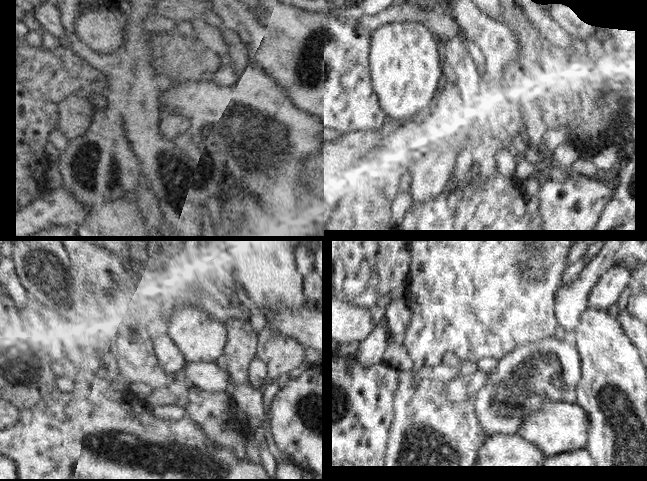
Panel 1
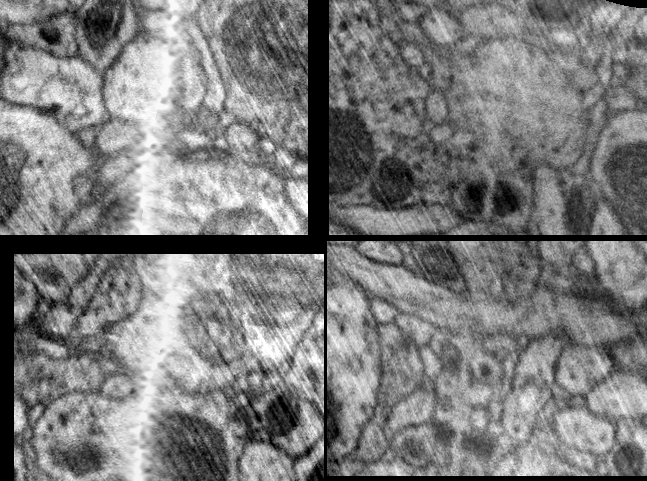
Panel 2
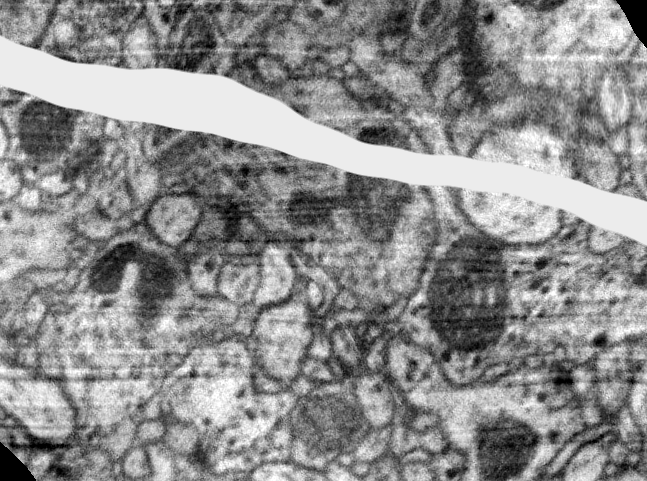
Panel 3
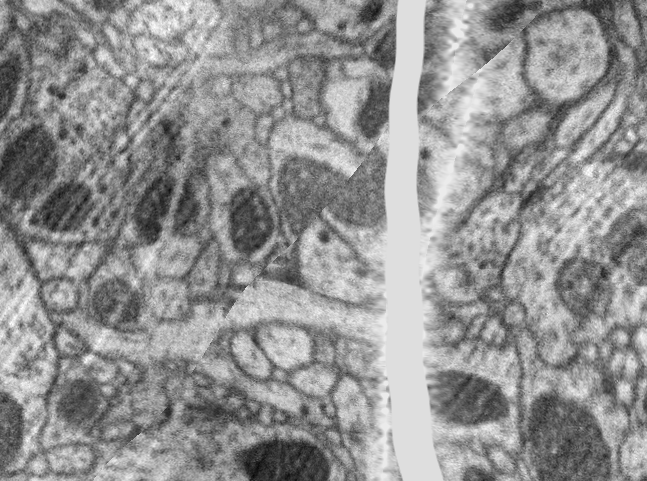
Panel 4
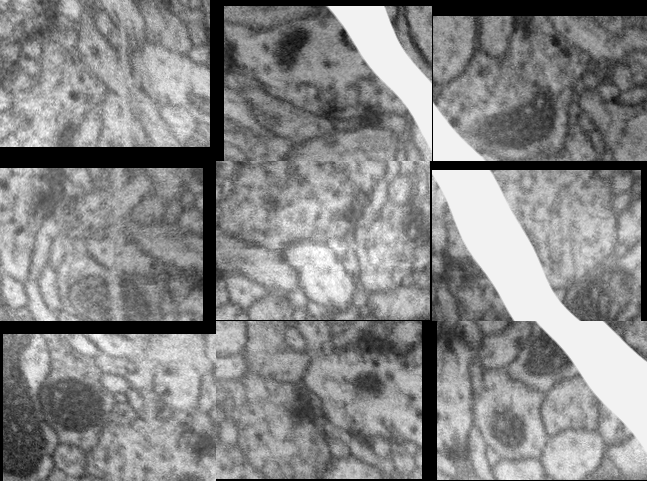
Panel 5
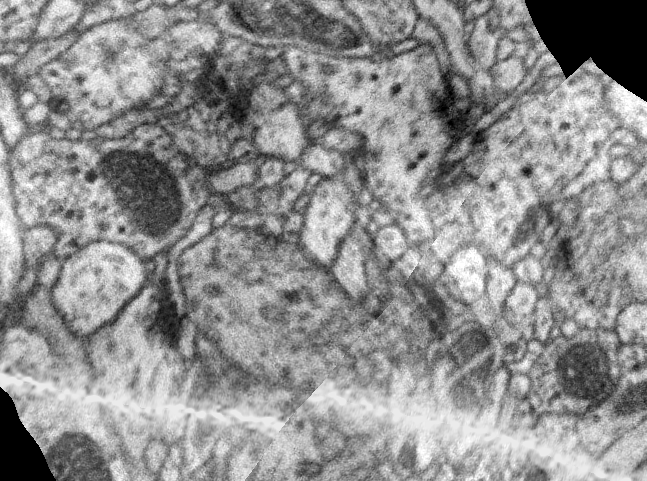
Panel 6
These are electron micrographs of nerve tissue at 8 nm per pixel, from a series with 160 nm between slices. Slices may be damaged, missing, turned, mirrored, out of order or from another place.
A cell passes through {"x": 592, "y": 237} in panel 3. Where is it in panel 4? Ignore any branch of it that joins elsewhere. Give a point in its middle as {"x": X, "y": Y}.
{"x": 577, "y": 122}

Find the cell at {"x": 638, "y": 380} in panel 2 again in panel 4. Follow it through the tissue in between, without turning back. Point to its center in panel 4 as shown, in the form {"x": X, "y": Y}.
{"x": 317, "y": 382}

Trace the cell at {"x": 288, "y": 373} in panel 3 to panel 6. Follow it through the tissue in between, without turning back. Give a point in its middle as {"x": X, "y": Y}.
{"x": 330, "y": 211}

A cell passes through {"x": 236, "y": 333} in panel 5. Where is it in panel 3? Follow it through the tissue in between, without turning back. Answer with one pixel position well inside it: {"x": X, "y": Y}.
{"x": 172, "y": 218}

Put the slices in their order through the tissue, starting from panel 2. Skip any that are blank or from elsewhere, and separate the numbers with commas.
2, 4, 1, 5, 6, 3

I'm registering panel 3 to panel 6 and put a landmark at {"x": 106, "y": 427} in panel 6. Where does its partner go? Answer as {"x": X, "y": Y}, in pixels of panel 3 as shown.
{"x": 524, "y": 22}

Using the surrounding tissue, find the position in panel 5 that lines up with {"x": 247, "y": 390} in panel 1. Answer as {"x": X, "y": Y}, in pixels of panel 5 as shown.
{"x": 293, "y": 375}

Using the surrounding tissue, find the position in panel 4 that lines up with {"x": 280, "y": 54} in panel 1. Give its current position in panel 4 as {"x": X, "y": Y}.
{"x": 325, "y": 102}

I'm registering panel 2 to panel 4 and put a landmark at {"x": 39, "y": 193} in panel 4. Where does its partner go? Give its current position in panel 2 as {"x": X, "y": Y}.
{"x": 357, "y": 176}

